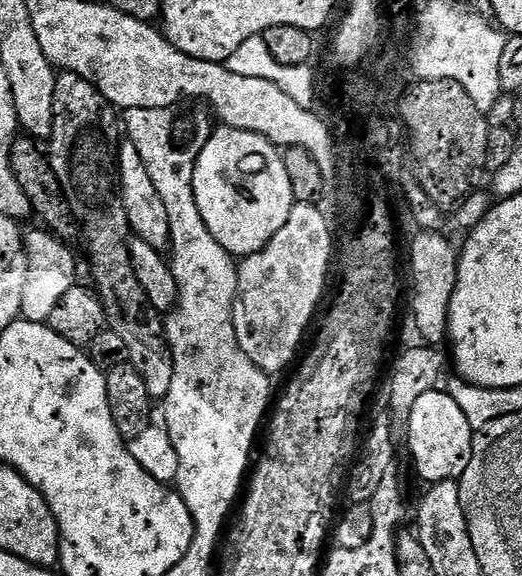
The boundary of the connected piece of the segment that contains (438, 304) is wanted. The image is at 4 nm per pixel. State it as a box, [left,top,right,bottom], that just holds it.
[411,231,457,346]

